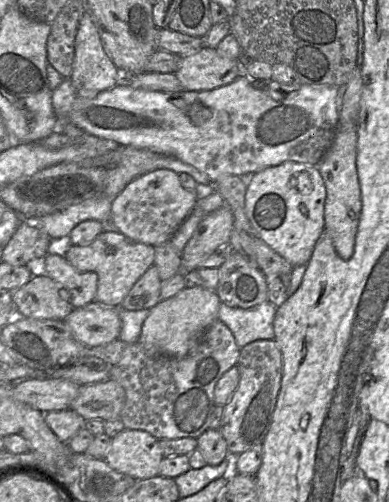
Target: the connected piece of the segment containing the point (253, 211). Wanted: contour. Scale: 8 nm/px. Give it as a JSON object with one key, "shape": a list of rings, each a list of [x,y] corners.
{"shape":[[[287,161],[246,179],[245,212],[256,236],[293,267],[307,265],[325,231],[326,187],[318,168]]]}

